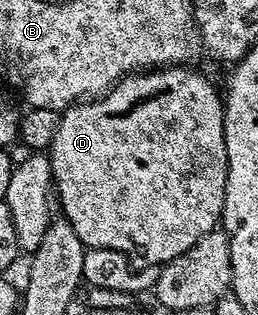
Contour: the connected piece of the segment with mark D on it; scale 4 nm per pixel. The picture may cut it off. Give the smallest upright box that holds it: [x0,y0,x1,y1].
[48,66,228,265]

